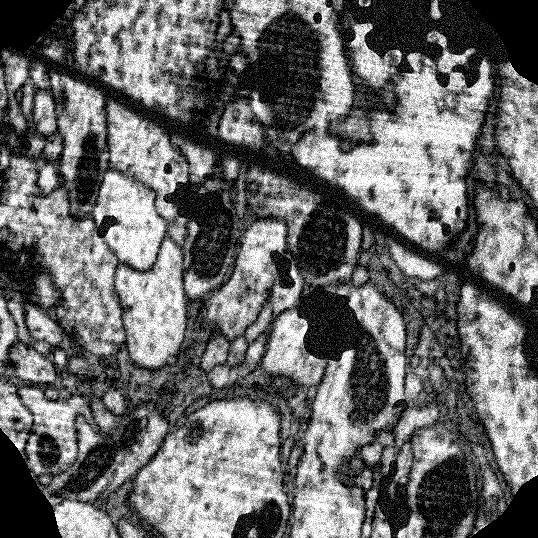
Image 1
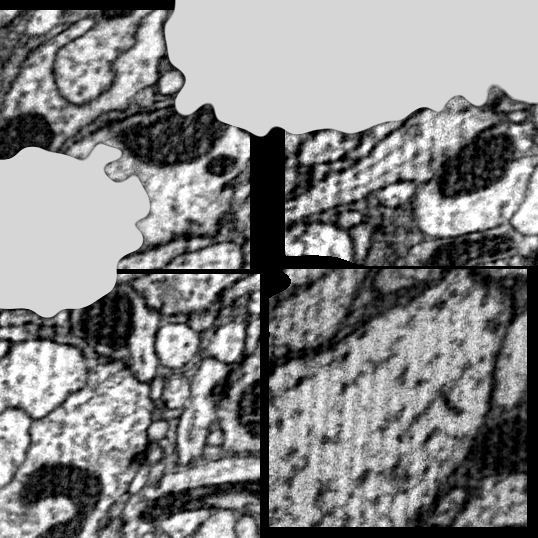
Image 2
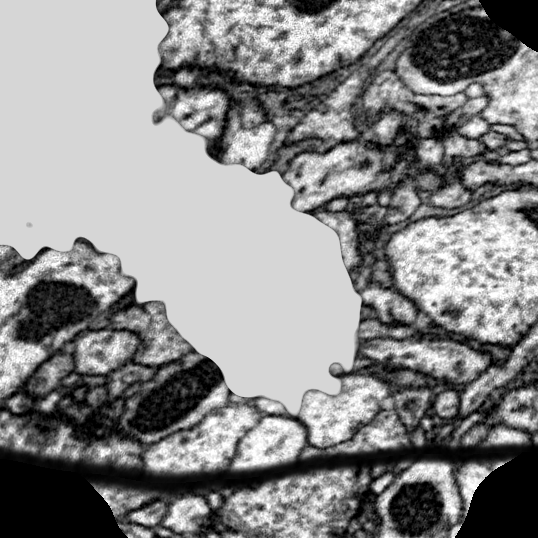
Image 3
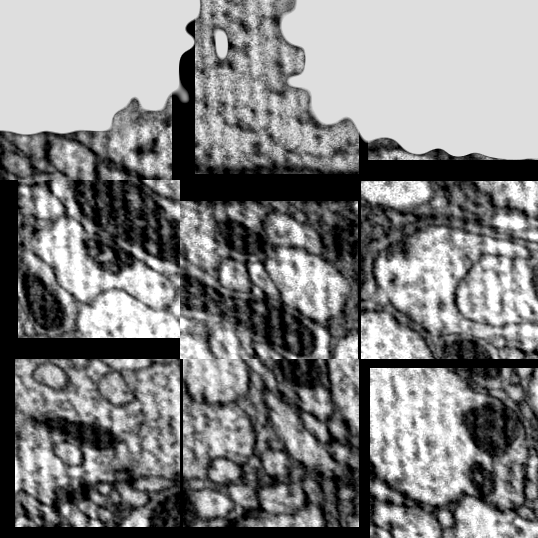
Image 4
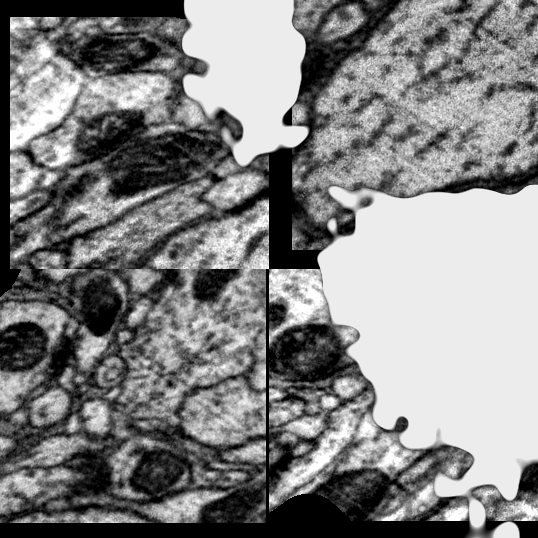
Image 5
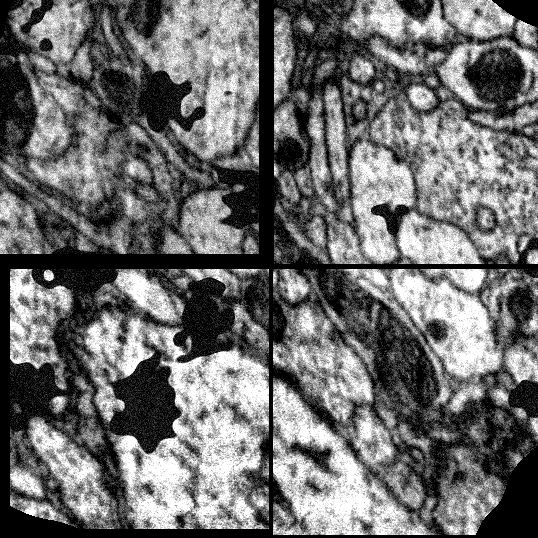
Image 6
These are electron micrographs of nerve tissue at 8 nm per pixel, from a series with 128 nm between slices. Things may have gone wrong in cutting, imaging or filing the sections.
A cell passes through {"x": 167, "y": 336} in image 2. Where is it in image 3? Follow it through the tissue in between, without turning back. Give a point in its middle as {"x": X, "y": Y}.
{"x": 448, "y": 405}

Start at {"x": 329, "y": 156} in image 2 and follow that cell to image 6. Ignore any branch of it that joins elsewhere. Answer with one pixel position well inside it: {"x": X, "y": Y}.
{"x": 372, "y": 441}

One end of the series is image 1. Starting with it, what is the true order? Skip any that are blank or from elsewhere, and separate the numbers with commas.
1, 3, 6, 4, 5, 2

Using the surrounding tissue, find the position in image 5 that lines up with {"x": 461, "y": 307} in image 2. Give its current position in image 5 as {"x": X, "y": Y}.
{"x": 314, "y": 208}

